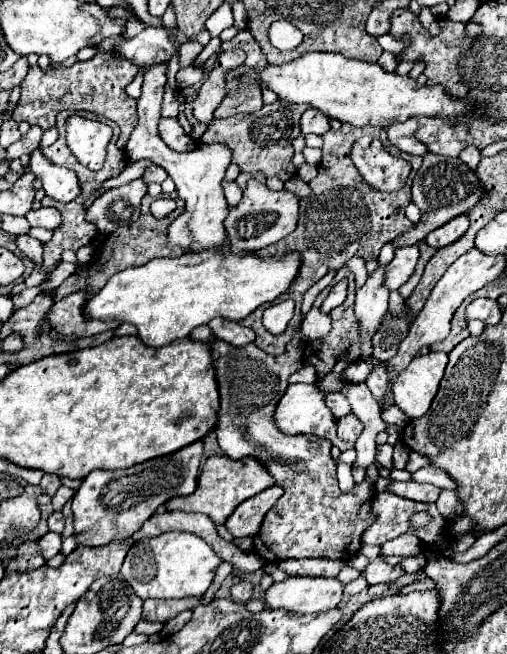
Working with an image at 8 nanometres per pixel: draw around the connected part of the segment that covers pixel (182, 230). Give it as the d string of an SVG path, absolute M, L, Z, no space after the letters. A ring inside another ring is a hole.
M158 63L146 69L146 77L142 83L142 95L138 99L138 125L132 131L128 145L126 145L126 155L128 161L138 161L138 159L150 159L156 165L164 167L170 177L176 183L178 195L186 203L186 211L176 217L168 225L168 245L178 245L186 249L186 253L200 253L200 251L216 251L216 253L230 253L230 241L224 229L224 219L230 213L228 201L224 197L222 189L222 179L226 173L226 167L230 165L230 149L220 143L206 145L204 149L198 149L198 153L176 153L170 147L160 141L160 135L156 131L158 119L160 119L160 103L162 103L162 93L166 85L166 65Z

